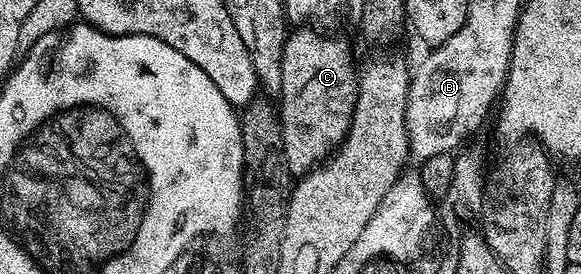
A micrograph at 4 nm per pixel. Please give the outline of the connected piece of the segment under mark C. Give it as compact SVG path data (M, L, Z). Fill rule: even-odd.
M297 28L288 35L282 54L282 90L279 113L283 132L283 152L287 156L289 172L304 176L325 161L347 136L357 103L358 67L353 67L353 50L341 38L328 38L317 28Z

